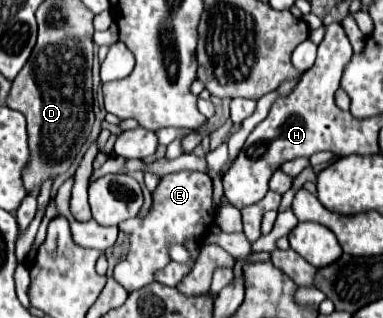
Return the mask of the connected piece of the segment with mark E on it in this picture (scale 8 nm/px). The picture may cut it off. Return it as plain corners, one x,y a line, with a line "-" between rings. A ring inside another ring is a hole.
173,172
161,178
159,186
153,190
153,206
145,216
131,218
119,224
119,230
129,236
129,252
127,256
115,266
113,278
127,290
139,290
151,282
155,282
155,272
165,268
169,258
169,246
181,244
185,246
187,240
201,242
213,224
213,184
211,178
203,172

